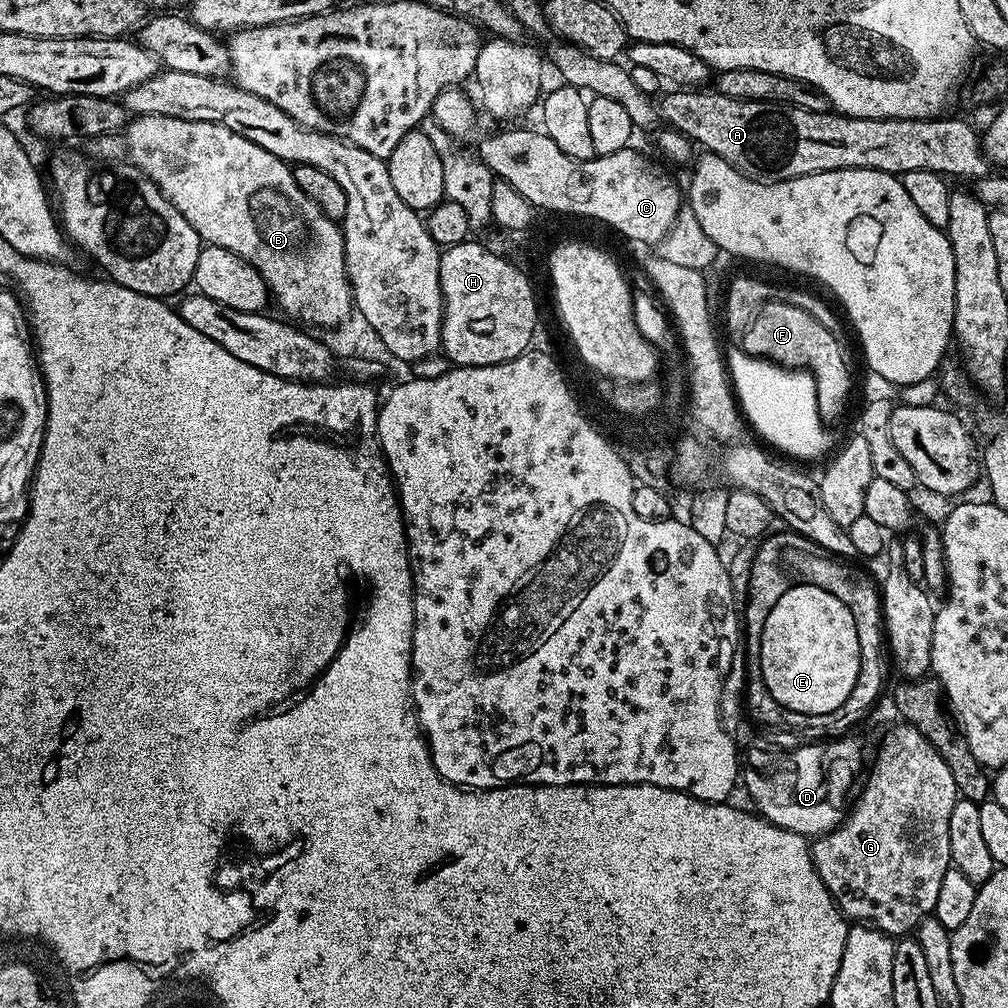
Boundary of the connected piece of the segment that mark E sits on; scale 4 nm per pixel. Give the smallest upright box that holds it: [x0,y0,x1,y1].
[759,582,860,712]

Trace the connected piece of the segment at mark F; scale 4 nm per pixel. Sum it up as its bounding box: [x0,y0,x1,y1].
[742,299,852,422]

